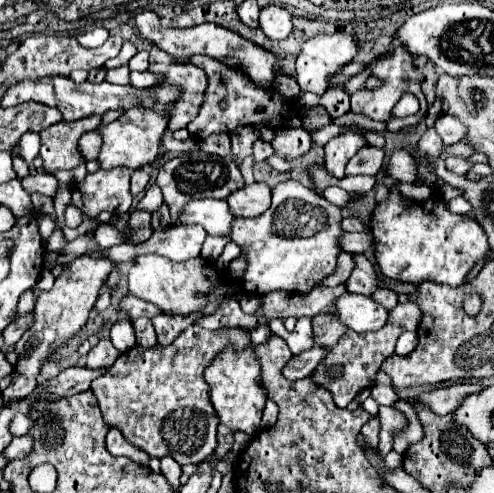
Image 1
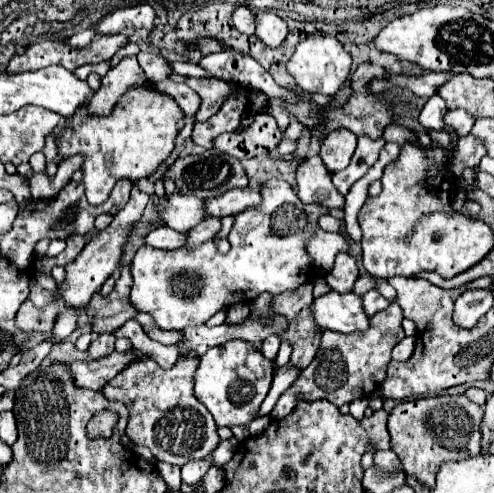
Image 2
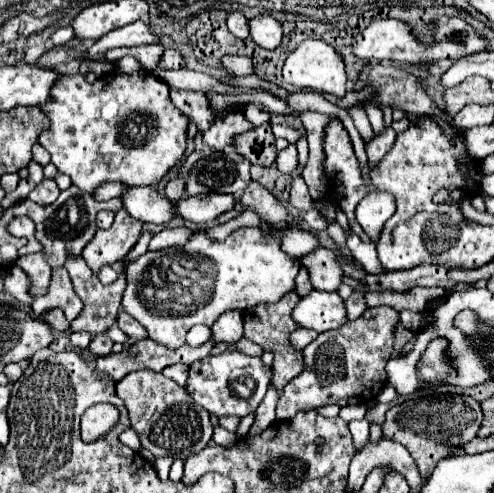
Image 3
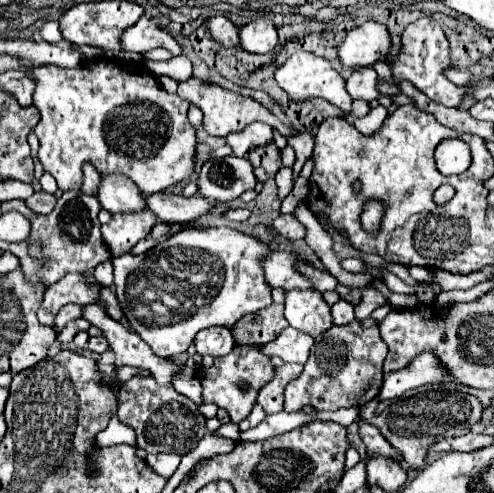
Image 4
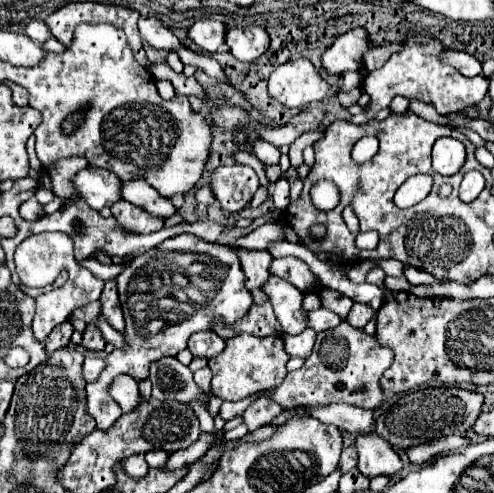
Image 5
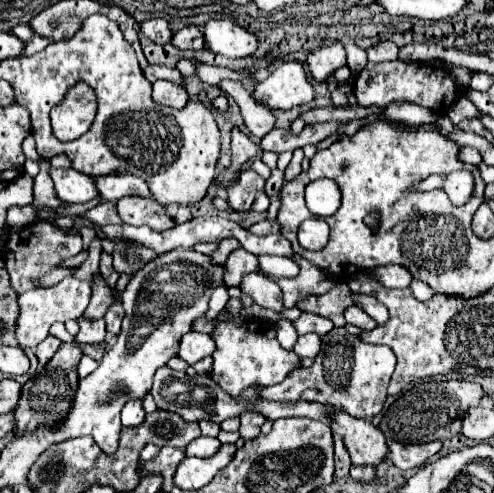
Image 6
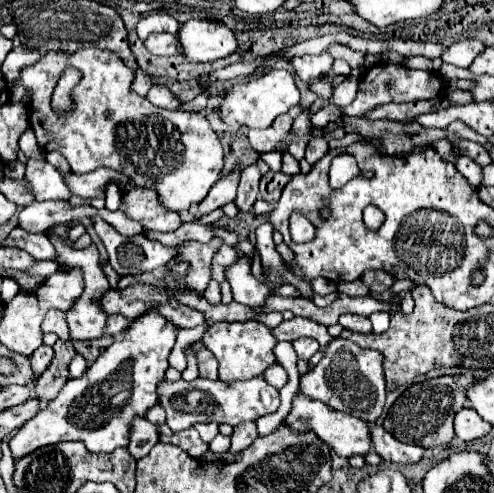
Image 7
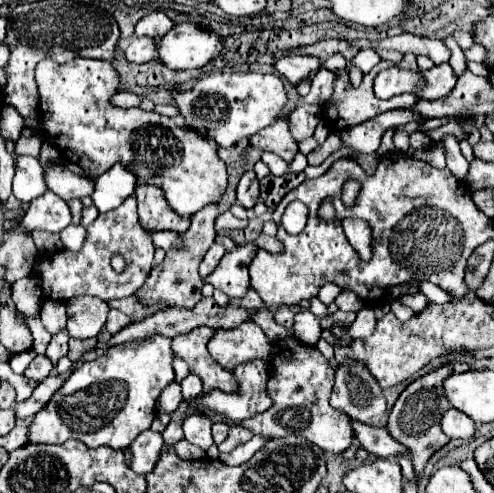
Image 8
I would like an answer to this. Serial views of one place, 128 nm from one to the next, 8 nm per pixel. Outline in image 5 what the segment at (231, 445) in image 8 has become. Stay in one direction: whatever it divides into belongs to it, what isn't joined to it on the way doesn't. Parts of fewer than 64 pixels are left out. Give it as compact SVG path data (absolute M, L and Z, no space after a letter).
M262 392L262 396L252 406L248 406L246 412L242 414L248 432L258 430L260 426L268 424L272 418L276 418L282 412L282 408L274 400L268 400L264 394L268 394L268 392Z

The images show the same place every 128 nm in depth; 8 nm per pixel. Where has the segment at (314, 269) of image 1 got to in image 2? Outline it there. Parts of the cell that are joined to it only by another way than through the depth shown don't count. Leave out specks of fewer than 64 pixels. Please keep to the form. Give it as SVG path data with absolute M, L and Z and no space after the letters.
M266 180L260 186L262 202L256 208L246 208L236 216L236 222L230 232L230 252L220 254L214 250L214 242L208 240L196 248L180 248L180 250L156 250L152 246L142 246L132 260L132 292L130 304L138 312L146 312L154 318L154 324L160 330L182 330L186 326L200 326L216 312L230 308L238 302L252 302L256 296L270 292L272 296L282 294L286 290L294 290L300 284L310 280L312 262L304 250L306 240L318 228L318 216L328 214L326 206L320 204L302 204L292 186L284 180Z

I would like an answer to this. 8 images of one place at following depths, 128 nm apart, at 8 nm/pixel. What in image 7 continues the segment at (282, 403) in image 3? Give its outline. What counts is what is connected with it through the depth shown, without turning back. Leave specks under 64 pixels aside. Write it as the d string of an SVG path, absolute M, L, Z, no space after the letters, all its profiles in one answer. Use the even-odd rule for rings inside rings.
M334 338L326 348L326 356L300 378L300 392L312 400L322 400L332 410L340 410L362 418L364 422L376 422L382 414L386 400L386 380L382 370L382 354L376 350L364 350L352 340ZM272 364L272 368L268 368L268 372L264 372L264 378L268 384L272 384L278 390L288 382L288 376L280 364Z

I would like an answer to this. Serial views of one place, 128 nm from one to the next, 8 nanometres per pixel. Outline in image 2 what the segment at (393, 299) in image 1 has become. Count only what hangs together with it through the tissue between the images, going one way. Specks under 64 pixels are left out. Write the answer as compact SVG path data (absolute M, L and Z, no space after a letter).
M368 290L364 296L362 296L362 302L364 302L364 312L368 312L368 316L384 310L390 302L386 298L382 298L376 290Z

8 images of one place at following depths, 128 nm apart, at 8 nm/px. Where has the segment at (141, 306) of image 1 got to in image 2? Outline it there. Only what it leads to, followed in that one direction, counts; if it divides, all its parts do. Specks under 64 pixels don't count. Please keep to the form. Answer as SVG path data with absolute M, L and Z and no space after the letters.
M126 264L120 270L120 278L116 280L116 286L108 296L102 296L100 292L96 292L96 296L92 296L92 300L88 302L86 312L92 312L92 318L90 318L92 332L96 334L114 332L126 320L138 314L128 300L128 288L130 288L130 264Z

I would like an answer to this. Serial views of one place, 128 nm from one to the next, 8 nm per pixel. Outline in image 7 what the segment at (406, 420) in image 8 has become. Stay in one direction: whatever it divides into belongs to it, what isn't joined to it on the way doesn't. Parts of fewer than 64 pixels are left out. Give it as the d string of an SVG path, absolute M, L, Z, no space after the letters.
M454 374L454 376L440 376L434 380L424 380L406 388L398 400L392 404L388 416L384 418L382 426L400 442L418 444L422 448L434 448L440 444L450 444L454 438L454 414L468 406L466 388L472 384L470 374Z

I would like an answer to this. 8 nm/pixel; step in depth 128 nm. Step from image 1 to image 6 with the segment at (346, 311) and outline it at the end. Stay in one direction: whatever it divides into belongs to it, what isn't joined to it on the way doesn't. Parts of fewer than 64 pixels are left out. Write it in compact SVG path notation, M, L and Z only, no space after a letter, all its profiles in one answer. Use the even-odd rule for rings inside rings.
M250 272L240 282L240 290L244 294L248 294L254 300L254 304L258 304L262 308L270 308L270 310L276 310L276 312L284 310L280 286L274 280L270 280L268 276L264 276L264 274ZM280 320L280 322L276 324L276 330L278 330L278 342L280 342L284 348L292 350L294 344L296 344L296 338L298 338L292 322L290 322L290 320Z

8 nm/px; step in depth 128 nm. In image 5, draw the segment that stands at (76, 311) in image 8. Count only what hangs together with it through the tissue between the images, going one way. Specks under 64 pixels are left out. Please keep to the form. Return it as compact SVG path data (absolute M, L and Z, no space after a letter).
M94 322L86 326L86 330L82 334L82 346L86 350L104 350L106 340L102 338L102 332L100 332L100 328L96 328Z

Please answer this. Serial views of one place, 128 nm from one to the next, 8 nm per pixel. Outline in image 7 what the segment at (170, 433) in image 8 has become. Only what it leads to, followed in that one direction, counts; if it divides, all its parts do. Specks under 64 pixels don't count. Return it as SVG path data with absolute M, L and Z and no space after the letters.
M262 376L250 380L238 380L236 384L224 384L220 380L204 380L196 378L194 382L168 382L160 384L160 404L166 410L166 424L174 430L186 430L196 422L226 422L226 424L240 424L248 420L258 420L264 414L276 412L280 398L276 396L276 388L272 388Z

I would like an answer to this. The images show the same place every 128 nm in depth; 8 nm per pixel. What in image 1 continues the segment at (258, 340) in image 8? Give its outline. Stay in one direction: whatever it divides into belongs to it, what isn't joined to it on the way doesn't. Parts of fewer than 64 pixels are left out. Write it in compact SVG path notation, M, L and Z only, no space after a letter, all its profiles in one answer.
M232 346L220 350L210 366L204 370L204 380L210 386L210 402L218 414L220 424L230 430L240 430L246 434L256 434L264 404L266 404L266 388L260 384L260 360L256 360L254 348L236 350Z

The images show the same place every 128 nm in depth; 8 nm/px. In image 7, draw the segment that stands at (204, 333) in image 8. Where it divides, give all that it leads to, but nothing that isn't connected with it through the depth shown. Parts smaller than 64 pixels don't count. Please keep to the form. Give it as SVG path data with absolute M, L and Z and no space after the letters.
M198 342L192 344L192 350L196 352L196 360L198 360L198 370L200 370L200 378L210 378L210 380L218 380L218 362L214 358L214 354Z

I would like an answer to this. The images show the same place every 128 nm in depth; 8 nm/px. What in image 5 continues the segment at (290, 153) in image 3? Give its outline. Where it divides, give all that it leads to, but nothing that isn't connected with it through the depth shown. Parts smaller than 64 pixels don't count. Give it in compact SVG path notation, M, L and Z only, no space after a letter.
M280 178L274 186L272 186L272 200L274 200L274 208L276 210L284 210L290 202L290 192L288 192L288 182L286 178Z

